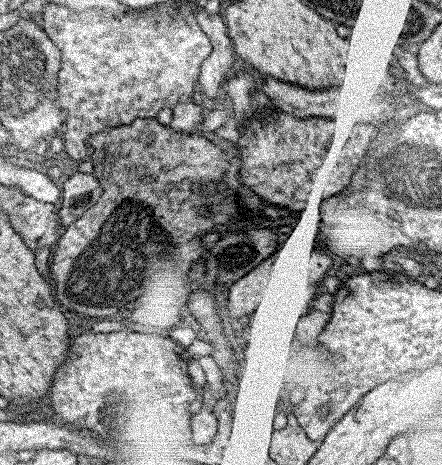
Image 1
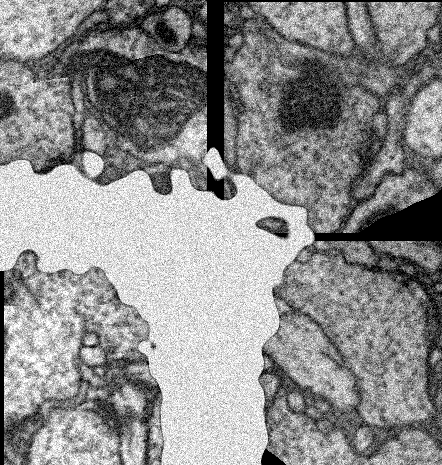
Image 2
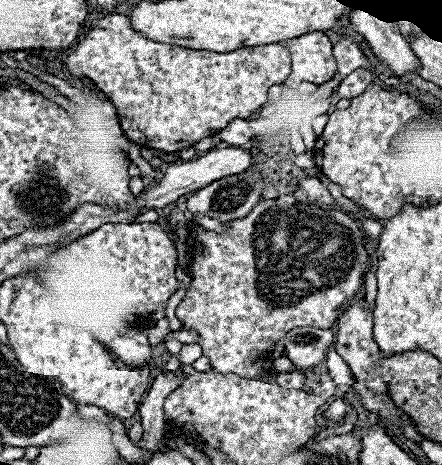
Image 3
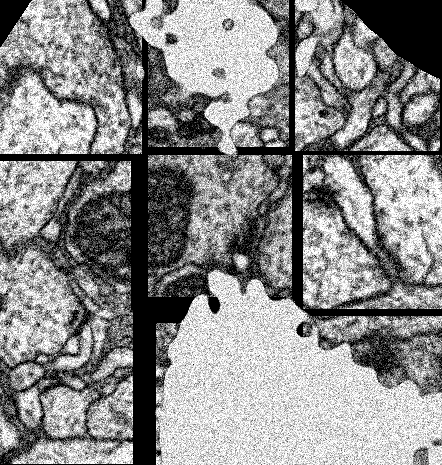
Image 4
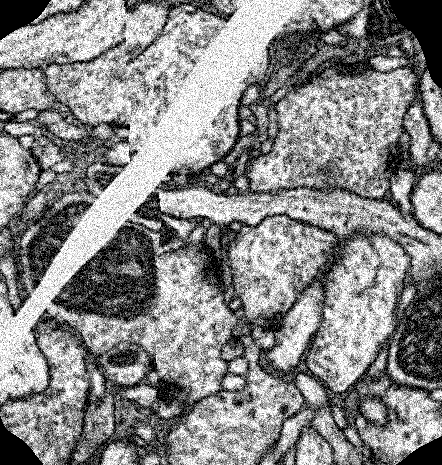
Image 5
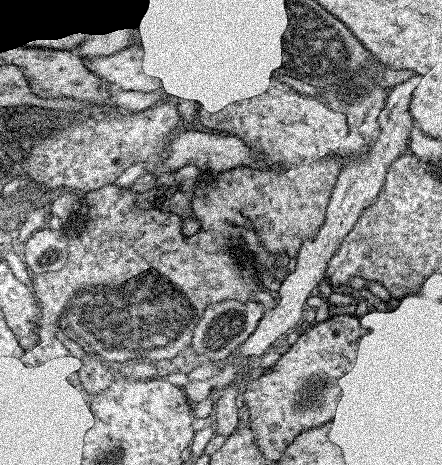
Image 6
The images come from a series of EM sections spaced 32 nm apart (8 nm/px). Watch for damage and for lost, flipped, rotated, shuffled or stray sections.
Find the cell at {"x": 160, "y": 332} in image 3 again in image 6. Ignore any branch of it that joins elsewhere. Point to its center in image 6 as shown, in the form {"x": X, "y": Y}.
{"x": 187, "y": 177}

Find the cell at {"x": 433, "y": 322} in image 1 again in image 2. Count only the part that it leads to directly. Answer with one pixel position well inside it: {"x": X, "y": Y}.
{"x": 383, "y": 325}

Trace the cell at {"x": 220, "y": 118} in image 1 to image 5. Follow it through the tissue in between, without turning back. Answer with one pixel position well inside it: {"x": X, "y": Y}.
{"x": 233, "y": 349}

